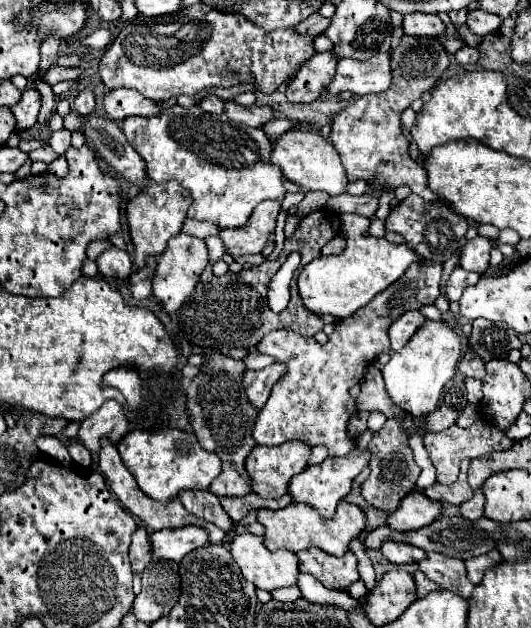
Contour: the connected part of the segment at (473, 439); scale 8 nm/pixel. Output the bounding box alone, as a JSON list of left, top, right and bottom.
[422,423,514,485]

